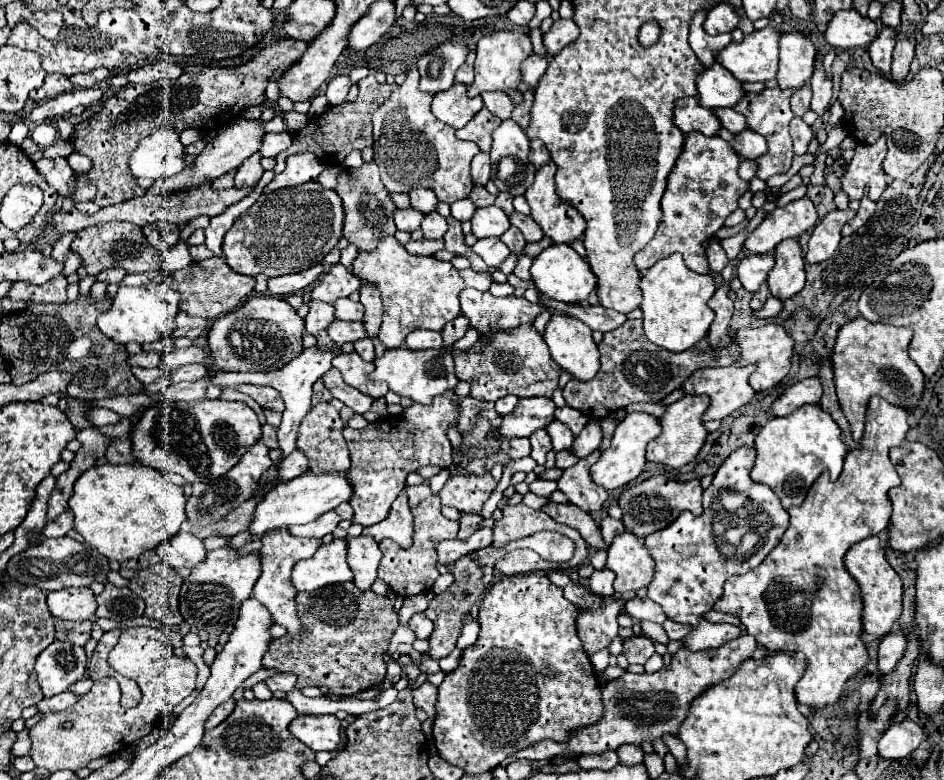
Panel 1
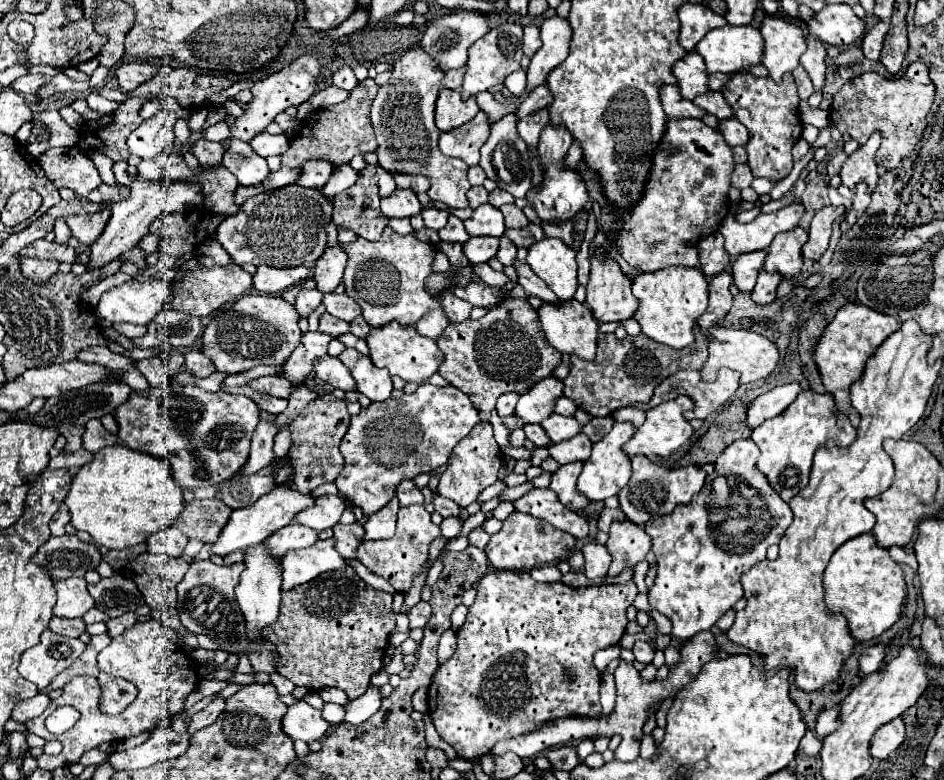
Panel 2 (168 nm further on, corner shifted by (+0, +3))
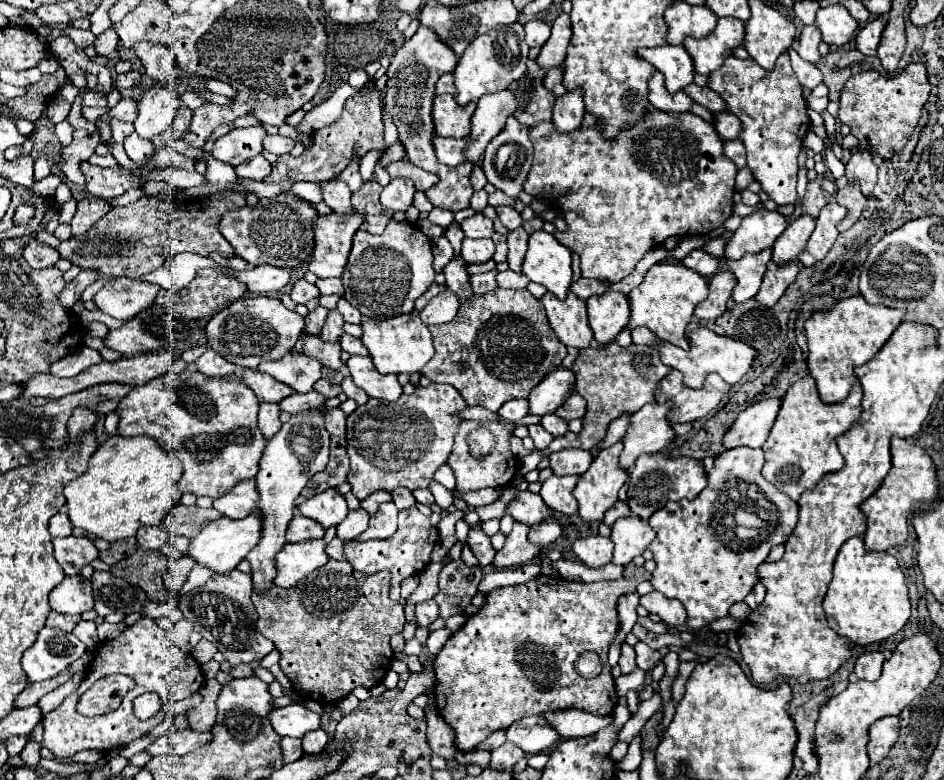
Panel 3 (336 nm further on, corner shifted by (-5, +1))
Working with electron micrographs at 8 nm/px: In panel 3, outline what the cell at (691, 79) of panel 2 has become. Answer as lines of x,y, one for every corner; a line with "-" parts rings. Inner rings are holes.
681,44
639,48
637,56
645,62
651,62
651,66
655,66
655,70
665,76
665,88
669,92
677,92
693,82
695,70
691,68
691,56

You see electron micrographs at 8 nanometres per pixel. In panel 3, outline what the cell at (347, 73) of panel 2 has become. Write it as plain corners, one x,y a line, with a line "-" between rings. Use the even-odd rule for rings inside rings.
363,68
353,70
353,72
349,74
349,84
351,84
353,88
363,88
369,80
371,80
371,76
367,76
367,72
365,72

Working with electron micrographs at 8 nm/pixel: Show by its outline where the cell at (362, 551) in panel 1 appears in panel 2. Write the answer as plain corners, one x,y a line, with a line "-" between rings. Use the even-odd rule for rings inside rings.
354,522
348,526
336,524
334,526
334,538
336,538
336,550
344,560
356,560
358,556
358,546
364,540
364,528
362,524

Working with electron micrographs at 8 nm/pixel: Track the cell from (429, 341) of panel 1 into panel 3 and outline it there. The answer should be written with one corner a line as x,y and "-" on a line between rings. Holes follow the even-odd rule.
443,290
427,302
419,316
423,318
425,324
445,324
457,316
457,308
459,308
457,294
451,290

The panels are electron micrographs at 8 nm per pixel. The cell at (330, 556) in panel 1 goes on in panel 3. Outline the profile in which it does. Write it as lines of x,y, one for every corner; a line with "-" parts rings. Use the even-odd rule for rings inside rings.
305,540
305,542
287,542
283,550
275,556
277,576
273,580
275,586
291,588
301,578
317,570
329,560
325,554
325,540

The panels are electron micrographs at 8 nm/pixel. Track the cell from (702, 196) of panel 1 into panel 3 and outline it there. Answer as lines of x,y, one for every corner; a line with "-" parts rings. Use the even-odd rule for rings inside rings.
653,108
637,128
621,130
615,140
607,140
599,124
579,126
573,132
561,134
553,122
531,126
529,138
535,154
523,188
549,206
555,200
557,210
563,212
567,230
555,232
553,236
579,256
583,278
619,282
635,268
645,252
661,246
671,234
703,236
733,214
737,166
729,158
723,158
723,142
715,134
713,124
691,112
669,114

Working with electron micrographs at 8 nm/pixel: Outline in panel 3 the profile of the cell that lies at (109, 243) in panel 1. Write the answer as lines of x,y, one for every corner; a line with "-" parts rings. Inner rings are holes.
81,198
77,202
77,212
71,220
71,230
75,236
85,234
107,210
111,210
111,206
105,200
99,198

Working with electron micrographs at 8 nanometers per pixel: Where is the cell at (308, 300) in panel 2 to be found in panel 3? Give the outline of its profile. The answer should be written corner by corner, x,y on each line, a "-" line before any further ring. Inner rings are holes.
297,280
293,286
291,286
291,292
289,292
291,300
297,302
297,304
307,304
311,298
319,296
319,288
315,284
309,284
305,280

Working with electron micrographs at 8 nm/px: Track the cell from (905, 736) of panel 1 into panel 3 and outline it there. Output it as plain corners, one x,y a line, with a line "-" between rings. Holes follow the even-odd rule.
885,716
879,718
871,728
869,728
869,758
871,762
879,764
883,758
887,758
889,750
897,742
899,736
899,718
897,716

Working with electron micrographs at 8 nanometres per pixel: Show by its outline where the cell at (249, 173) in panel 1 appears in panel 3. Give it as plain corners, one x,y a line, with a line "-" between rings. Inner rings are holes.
259,154
235,168
239,178
251,178
251,180
263,180
265,176
271,174
271,164

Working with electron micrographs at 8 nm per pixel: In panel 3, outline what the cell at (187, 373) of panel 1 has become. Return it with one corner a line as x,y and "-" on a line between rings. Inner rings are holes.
209,348
201,358
195,360
195,366
197,366
197,370
199,370
201,374
211,376
211,378
231,376
231,374
235,374
235,370
237,370
235,364
227,362
221,354
217,354
217,352
211,350
211,348

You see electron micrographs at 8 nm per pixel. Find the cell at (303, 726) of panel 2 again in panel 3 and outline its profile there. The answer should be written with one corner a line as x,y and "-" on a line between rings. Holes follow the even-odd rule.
289,704
285,708
273,708
269,712
269,720
273,730
279,736
303,738
305,732
319,728
319,716
307,710
303,704

